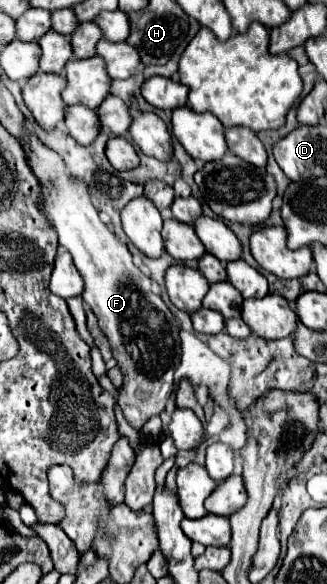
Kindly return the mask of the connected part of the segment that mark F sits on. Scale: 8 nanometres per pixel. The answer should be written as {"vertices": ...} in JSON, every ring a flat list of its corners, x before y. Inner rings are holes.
{"vertices":[[28,134,26,140,22,142,22,146,24,146,24,152,26,152,26,158,28,158,32,172,36,174,38,182,42,182,42,192,44,192,42,194,42,208,44,208,50,224,58,232,60,244,72,254,74,264,84,278,82,298,96,312,98,326,106,334,110,348,112,348,112,354,114,354,118,368,122,372,124,380,122,380,118,394,116,394,116,404,122,410,128,424,134,430,140,430,148,418,164,412,164,406,166,406,170,392,174,388,174,370,180,364,180,336,178,336,178,328,174,326,174,316,168,310,168,306,164,304,164,300,160,296,152,294,150,278,134,266,132,254,128,252,128,248,114,238,114,232,108,230,106,224,102,224,102,220,98,218,98,210,92,206,92,202,88,198,86,184,82,180,70,182,64,174,62,158,56,152,52,152,50,148,46,148,36,138,36,134]]}

